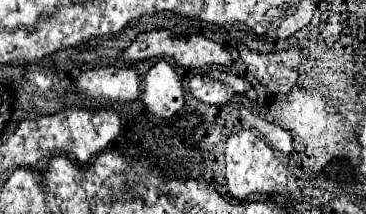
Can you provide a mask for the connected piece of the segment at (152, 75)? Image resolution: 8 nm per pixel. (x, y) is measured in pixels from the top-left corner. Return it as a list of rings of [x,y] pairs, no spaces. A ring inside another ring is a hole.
[[[159,60],[143,78],[143,100],[149,112],[161,118],[173,116],[183,104],[181,76],[167,60]]]

